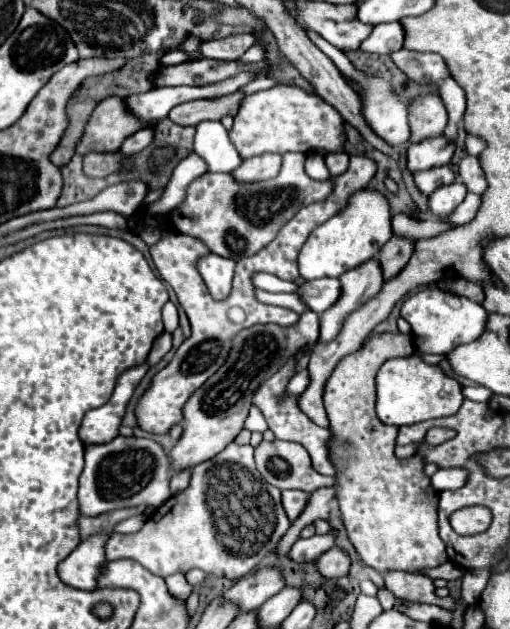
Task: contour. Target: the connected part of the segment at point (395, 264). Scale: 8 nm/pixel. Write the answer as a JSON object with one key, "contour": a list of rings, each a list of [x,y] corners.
{"contour":[[[392,236],[386,242],[386,246],[382,246],[378,256],[380,256],[380,268],[384,280],[396,278],[400,274],[400,270],[408,264],[412,250],[414,250],[414,240],[406,240],[400,236]]]}

